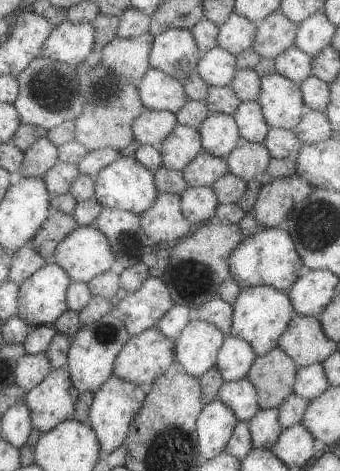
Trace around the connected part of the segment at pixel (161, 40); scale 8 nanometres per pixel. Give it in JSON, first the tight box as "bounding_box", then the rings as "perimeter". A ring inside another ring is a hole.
{"bounding_box":[148,28,200,84],"perimeter":[[[168,28],[153,37],[148,63],[182,84],[200,55],[190,30]]]}

